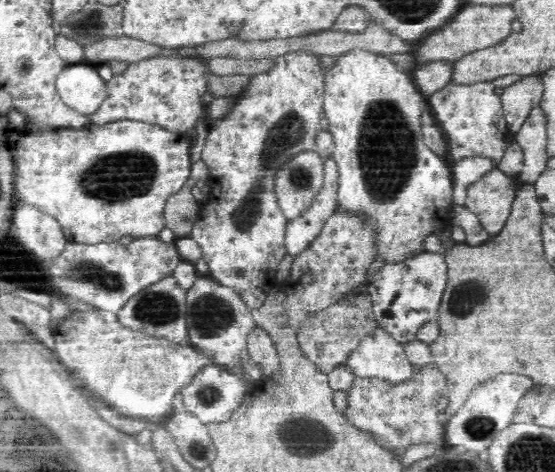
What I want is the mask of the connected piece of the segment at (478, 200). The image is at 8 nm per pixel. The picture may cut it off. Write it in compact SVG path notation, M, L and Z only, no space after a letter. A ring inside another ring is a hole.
M496 168L466 190L465 207L477 215L489 235L498 235L511 214L518 193L515 178Z

